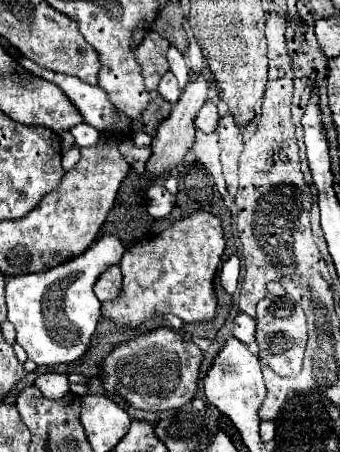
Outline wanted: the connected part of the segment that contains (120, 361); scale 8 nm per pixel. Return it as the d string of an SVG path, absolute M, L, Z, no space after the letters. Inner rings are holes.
M157 328L149 334L137 336L123 346L115 348L115 354L107 358L107 368L103 368L103 386L107 392L115 392L121 398L125 398L129 404L141 410L169 410L169 408L181 408L183 404L191 402L197 394L197 382L199 382L199 372L201 372L201 362L203 362L203 350L191 342L179 336L177 332L169 328Z

